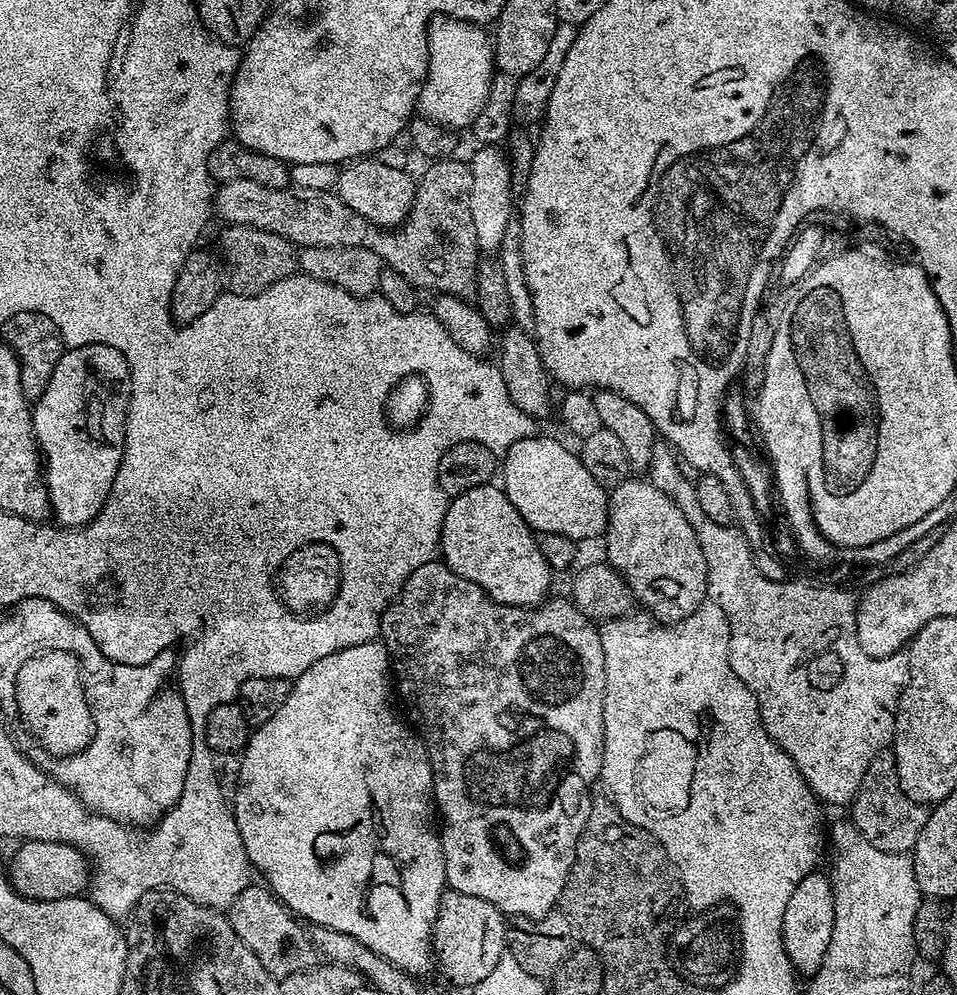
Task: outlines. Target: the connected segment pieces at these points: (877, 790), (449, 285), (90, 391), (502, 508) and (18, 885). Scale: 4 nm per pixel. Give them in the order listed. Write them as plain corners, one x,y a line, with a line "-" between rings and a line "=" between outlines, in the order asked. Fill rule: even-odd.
885,750
876,755
870,764
870,770
862,778
862,786
850,805
850,819
858,831
865,836
878,850
887,852
911,853
918,842
918,834
922,834
922,826
926,826
929,809
925,805
914,802
902,790
896,758
891,751
=
449,158
438,160
427,165
424,177
415,185
415,196
412,208
405,217
402,226
385,230
372,224
362,214
355,213
335,191
308,190
303,186
286,188
267,188
258,186
258,182
226,182
220,184
214,192
214,212
225,221
225,225
241,224
258,230
270,230
286,238
293,246
309,248
310,246
362,246
374,250
385,265
404,275
417,290
429,288
432,294
446,294
456,297
467,297
476,290
476,269
482,253
476,244
474,222
470,218
470,186
474,178
465,161
=
77,344
62,354
46,390
34,402
32,429
42,457
42,475
48,487
48,503
55,523
66,528
83,528
104,509
106,498
118,478
124,457
124,431
128,403
132,393
132,375
126,358
109,344
=
495,483
474,486
474,490
448,500
439,551
454,574
462,574
500,604
526,608
543,604
549,595
554,573
542,558
537,533
523,520
503,487
=
26,840
12,860
7,861
8,880
18,894
31,900
65,900
80,896
90,884
90,861
74,846
62,842

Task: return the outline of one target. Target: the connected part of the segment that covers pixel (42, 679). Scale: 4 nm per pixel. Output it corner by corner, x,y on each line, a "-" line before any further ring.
44,651
52,656
52,660
44,660
44,672
28,668
28,672
20,673
20,703
24,704
24,712
28,712
28,720
32,720
32,728
40,732
52,751
76,751
88,740
93,718
82,690
80,661
72,652

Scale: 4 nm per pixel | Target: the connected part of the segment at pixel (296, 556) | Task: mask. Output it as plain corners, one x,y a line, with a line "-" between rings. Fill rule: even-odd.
312,536
306,546
293,550
284,561
278,580
284,583
282,599
290,611
302,614
304,620
320,620
320,616
328,616
328,612
340,604
340,592
344,592
344,556
340,556
340,548
336,548
332,540

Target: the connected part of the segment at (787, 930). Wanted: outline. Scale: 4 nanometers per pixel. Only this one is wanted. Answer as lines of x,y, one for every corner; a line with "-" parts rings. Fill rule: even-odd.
817,870
810,873
798,886
794,886
794,894
790,894
790,902
786,902
786,914
782,914
782,942
797,973
813,974
822,966
826,958
826,950
830,950
830,934
834,934
834,894
832,881
823,871

